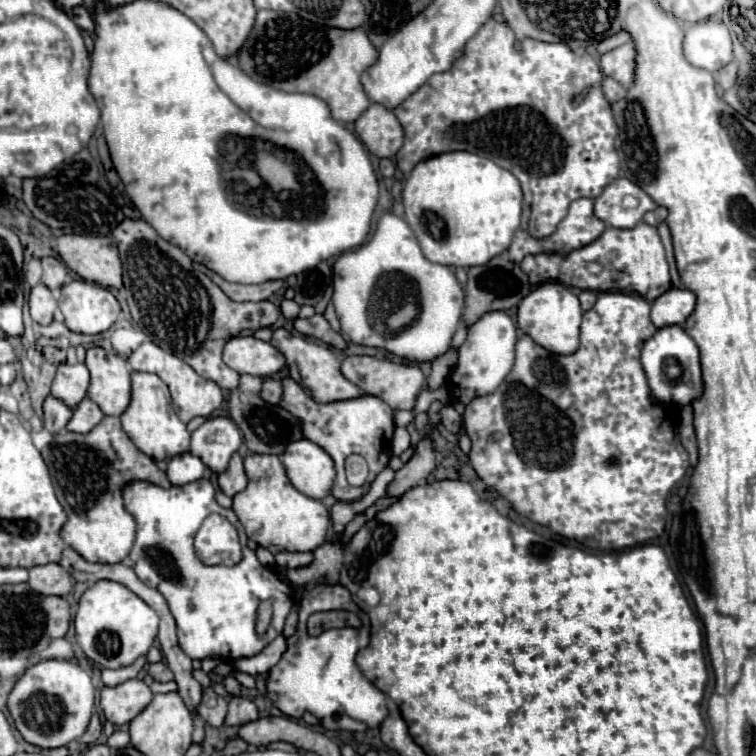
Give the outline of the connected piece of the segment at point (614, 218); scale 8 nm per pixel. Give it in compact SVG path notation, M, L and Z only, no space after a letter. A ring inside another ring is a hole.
M616 178L594 202L594 214L614 228L634 228L654 208L654 200L628 178Z

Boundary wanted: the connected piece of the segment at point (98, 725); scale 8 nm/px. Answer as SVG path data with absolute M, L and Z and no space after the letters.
M94 714L90 719L89 725L85 733L80 738L80 742L85 745L96 743L102 734L102 730L103 724L99 718L99 715Z

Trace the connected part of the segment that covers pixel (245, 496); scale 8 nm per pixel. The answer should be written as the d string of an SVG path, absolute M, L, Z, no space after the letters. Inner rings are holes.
M250 454L244 458L248 476L246 490L238 492L232 500L232 510L238 514L246 536L258 546L276 552L308 552L326 542L330 528L330 512L320 500L312 500L298 492L286 476L286 468L278 456Z

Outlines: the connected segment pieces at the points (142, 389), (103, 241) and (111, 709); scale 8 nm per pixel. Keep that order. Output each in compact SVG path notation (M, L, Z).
M132 372L132 398L126 412L120 416L120 422L134 444L154 460L170 460L190 448L190 432L186 424L176 416L170 400L168 386L156 376L148 372Z
M64 234L58 238L56 252L80 278L106 288L122 288L122 262L112 238Z
M126 680L112 688L102 688L102 710L106 720L110 720L116 726L128 724L140 710L144 710L152 702L150 688L138 680Z

